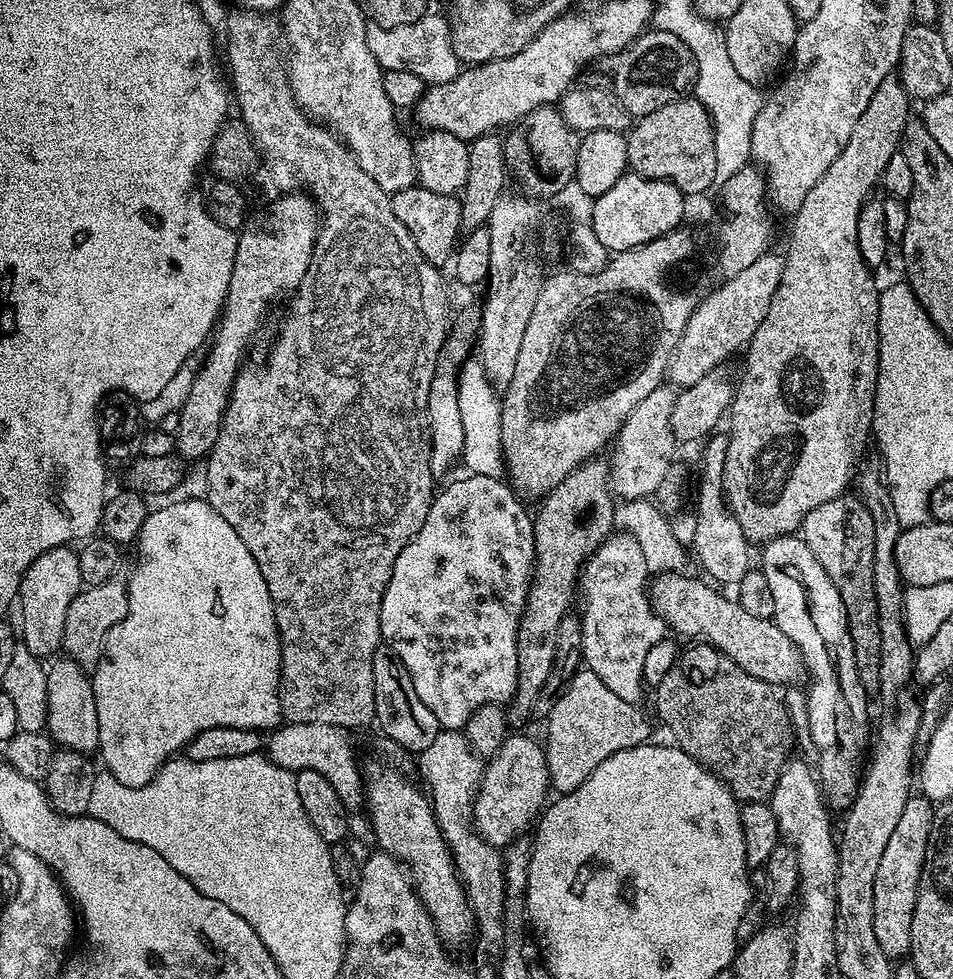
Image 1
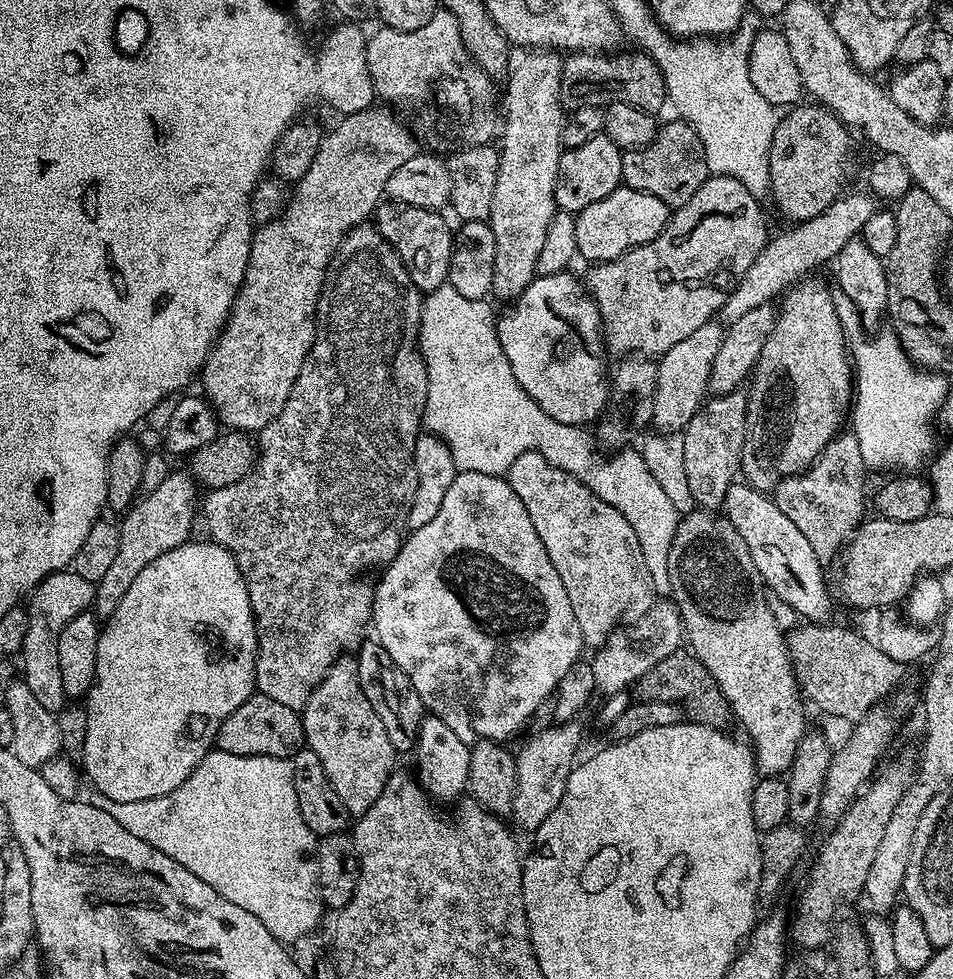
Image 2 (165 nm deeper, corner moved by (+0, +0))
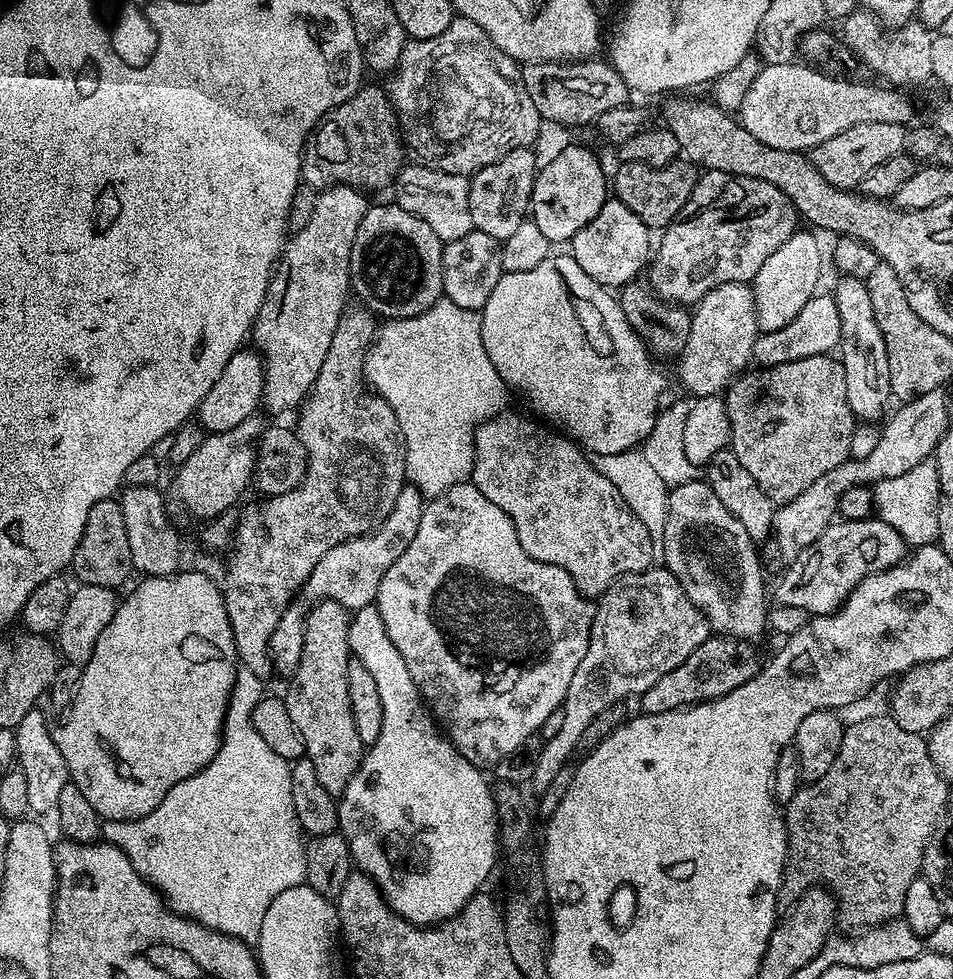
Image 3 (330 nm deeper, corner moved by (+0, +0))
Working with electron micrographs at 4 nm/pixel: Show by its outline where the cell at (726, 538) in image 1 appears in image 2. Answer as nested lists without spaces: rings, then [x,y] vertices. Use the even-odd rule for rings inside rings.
[[[740,390],[705,401],[682,432],[688,486],[695,505],[704,510],[723,507],[730,486],[740,472],[742,450],[748,429],[748,398]]]

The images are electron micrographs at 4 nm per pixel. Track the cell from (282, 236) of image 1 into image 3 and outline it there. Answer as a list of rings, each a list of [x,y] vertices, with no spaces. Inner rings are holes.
[[[336,184],[325,188],[316,197],[314,215],[310,222],[302,226],[302,230],[292,232],[285,239],[284,248],[280,252],[270,282],[268,293],[252,324],[250,340],[255,351],[259,352],[264,362],[264,395],[263,407],[272,412],[288,412],[299,409],[312,390],[318,374],[322,370],[322,362],[326,362],[326,350],[330,350],[330,342],[334,342],[334,334],[341,316],[346,311],[348,296],[350,300],[350,250],[354,242],[354,234],[358,234],[358,222],[370,207],[365,193],[349,184]]]

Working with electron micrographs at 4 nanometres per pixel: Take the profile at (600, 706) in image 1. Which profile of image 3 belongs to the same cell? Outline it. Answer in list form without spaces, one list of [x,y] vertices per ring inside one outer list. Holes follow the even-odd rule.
[[[709,635],[708,640],[702,642],[686,662],[682,662],[682,666],[674,666],[674,670],[670,670],[670,674],[662,674],[650,690],[640,693],[639,711],[646,716],[666,714],[675,708],[689,708],[691,704],[717,700],[730,694],[730,690],[738,690],[738,686],[750,682],[762,667],[762,659],[752,648],[755,647],[749,641],[737,640],[735,636]]]

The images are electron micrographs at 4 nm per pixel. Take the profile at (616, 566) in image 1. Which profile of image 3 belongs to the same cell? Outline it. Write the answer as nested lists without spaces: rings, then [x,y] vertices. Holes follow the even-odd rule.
[[[508,415],[493,416],[477,428],[476,461],[470,480],[482,494],[486,494],[486,498],[490,498],[490,502],[494,502],[494,506],[506,510],[514,522],[514,530],[518,530],[522,550],[547,564],[562,566],[566,574],[574,578],[580,593],[589,598],[603,596],[619,576],[645,572],[653,567],[652,543],[646,526],[642,526],[638,514],[626,506],[622,494],[618,494],[618,486],[596,469],[585,449],[543,423],[535,424],[524,416]]]

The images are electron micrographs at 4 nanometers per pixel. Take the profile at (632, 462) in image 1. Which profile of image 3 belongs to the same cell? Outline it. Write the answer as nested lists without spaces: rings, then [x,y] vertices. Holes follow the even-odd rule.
[[[726,282],[722,286],[714,286],[714,290],[710,290],[703,298],[697,302],[692,312],[692,321],[690,322],[690,338],[686,338],[686,346],[684,351],[678,357],[680,363],[680,380],[684,383],[684,388],[688,392],[693,392],[693,397],[701,396],[720,396],[727,389],[733,378],[749,367],[752,359],[752,351],[754,350],[754,342],[760,332],[760,322],[756,319],[756,293],[752,291],[748,284],[739,284],[738,282]]]

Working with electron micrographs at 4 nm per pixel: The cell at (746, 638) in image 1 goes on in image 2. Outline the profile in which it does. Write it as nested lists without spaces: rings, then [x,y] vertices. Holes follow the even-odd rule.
[[[808,622],[797,626],[787,633],[788,657],[792,660],[792,667],[800,685],[803,699],[809,705],[817,704],[828,716],[841,716],[847,722],[862,719],[872,708],[883,705],[884,700],[900,684],[906,672],[905,665],[899,664],[881,650],[879,643],[867,640],[848,628],[827,628],[824,622]]]

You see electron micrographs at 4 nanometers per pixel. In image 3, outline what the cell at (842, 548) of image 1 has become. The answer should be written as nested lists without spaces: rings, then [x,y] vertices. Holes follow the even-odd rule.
[[[835,355],[804,357],[798,361],[745,371],[732,380],[722,399],[732,431],[730,451],[736,455],[738,462],[742,462],[742,466],[746,466],[746,470],[750,470],[754,482],[758,482],[758,486],[762,486],[764,493],[777,505],[798,498],[810,482],[818,482],[822,474],[834,470],[834,466],[851,457],[850,438],[856,433],[858,421],[852,415],[846,398],[844,365]]]

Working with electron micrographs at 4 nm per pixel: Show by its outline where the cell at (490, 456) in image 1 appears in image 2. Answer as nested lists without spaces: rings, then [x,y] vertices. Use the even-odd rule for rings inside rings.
[[[447,282],[423,297],[418,341],[418,351],[428,368],[423,427],[444,442],[462,472],[504,476],[517,456],[527,452],[542,454],[550,466],[566,470],[566,474],[578,478],[595,496],[623,514],[626,522],[634,526],[634,534],[638,534],[646,570],[667,573],[668,555],[682,516],[650,474],[643,451],[605,454],[587,427],[554,422],[518,386],[518,378],[514,378],[498,342],[497,317],[494,312],[492,316],[488,303],[487,299],[465,298]]]

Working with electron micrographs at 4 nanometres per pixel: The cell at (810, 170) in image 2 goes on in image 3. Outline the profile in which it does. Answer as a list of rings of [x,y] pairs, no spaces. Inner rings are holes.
[[[867,122],[850,126],[850,130],[842,130],[842,134],[834,134],[834,138],[829,138],[811,149],[810,159],[822,174],[822,178],[826,178],[826,182],[830,182],[835,188],[856,190],[859,189],[862,178],[866,178],[866,174],[870,174],[874,166],[886,162],[886,158],[901,155],[909,140],[905,125]]]

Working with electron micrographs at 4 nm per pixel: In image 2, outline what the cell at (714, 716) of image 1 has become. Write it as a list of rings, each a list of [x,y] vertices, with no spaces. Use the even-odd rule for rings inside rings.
[[[681,650],[670,654],[658,662],[658,666],[651,668],[644,679],[639,681],[638,688],[645,692],[649,701],[658,704],[679,704],[692,722],[703,722],[713,726],[719,725],[719,720],[729,719],[730,709],[716,679],[711,676],[706,666],[702,666],[700,659],[692,655],[691,651]]]

